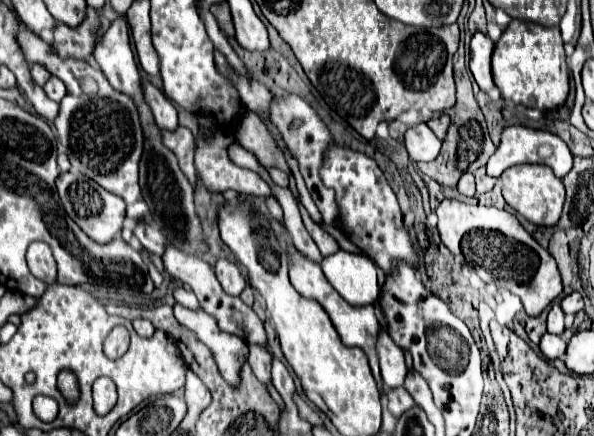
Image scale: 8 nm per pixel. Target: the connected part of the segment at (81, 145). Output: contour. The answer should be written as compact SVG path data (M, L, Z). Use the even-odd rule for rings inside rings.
M18 25L16 41L24 53L26 63L40 63L54 77L66 85L66 97L60 101L60 115L54 119L60 143L68 149L68 159L74 169L94 179L106 191L122 197L128 207L128 217L140 221L146 217L146 201L138 187L138 159L142 157L142 125L134 103L126 95L114 91L102 69L78 59L54 59L50 55L50 43Z

